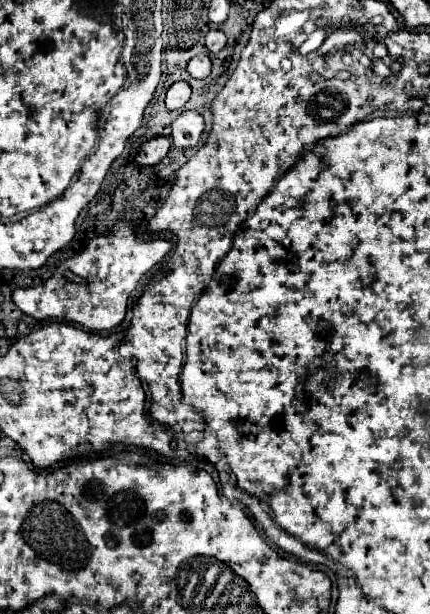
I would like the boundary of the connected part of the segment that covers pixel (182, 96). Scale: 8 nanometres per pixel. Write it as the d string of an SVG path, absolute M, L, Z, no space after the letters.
M175 82L167 90L165 106L167 110L177 110L177 108L183 108L189 98L191 98L191 86L187 82Z

